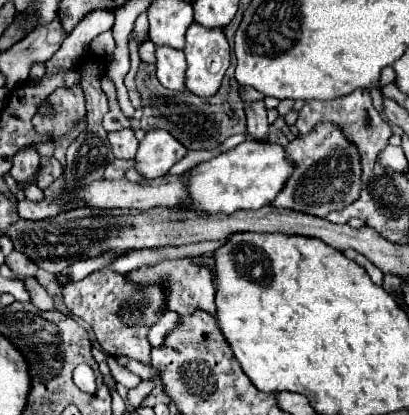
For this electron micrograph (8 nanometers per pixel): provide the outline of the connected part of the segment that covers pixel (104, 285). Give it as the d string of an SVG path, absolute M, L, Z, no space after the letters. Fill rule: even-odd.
M96 271L82 281L68 283L62 289L68 311L84 319L96 335L96 341L108 355L126 355L144 365L150 365L152 345L148 341L150 327L158 315L166 311L166 293L160 283L140 285L118 271Z

